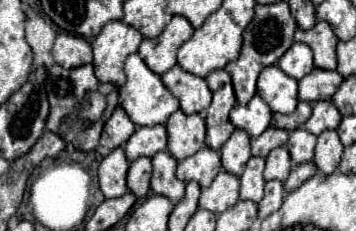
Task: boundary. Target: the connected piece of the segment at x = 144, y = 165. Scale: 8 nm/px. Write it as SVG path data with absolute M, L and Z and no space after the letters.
M151 158L133 160L127 172L127 186L131 194L135 194L137 198L145 198L149 194L149 180L151 180Z

